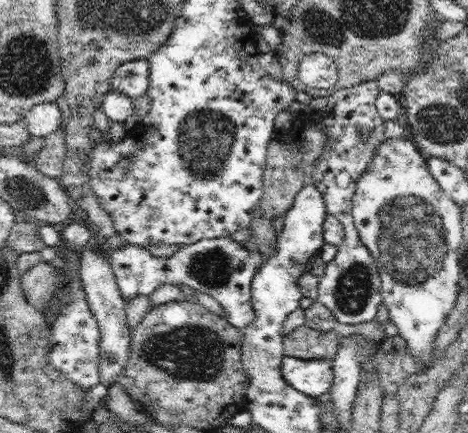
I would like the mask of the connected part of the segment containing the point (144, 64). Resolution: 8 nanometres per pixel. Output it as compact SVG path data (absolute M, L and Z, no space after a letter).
M147 59L130 60L117 68L111 79L111 87L131 99L142 97L150 86L149 63Z

